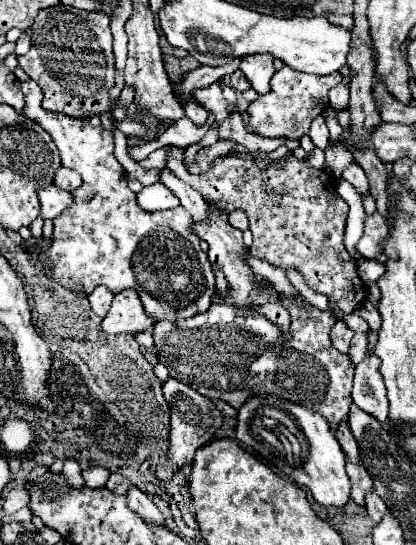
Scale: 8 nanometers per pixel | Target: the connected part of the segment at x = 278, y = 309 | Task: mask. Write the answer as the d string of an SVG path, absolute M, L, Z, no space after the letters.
M275 300L275 302L269 302L269 304L263 304L261 308L257 308L257 312L261 312L263 316L267 316L275 326L281 328L281 332L287 332L289 330L289 312L287 308Z

